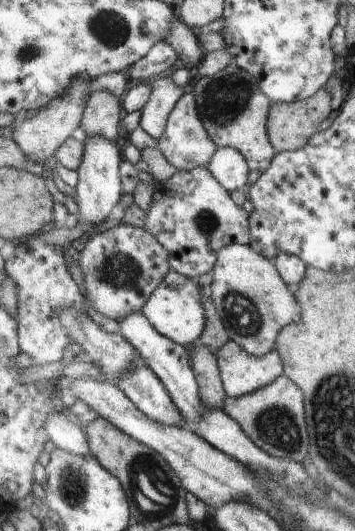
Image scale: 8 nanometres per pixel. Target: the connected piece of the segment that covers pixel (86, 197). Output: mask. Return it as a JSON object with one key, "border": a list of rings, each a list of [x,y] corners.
{"border":[[[87,136],[84,143],[86,153],[79,169],[81,180],[77,185],[76,201],[79,203],[79,220],[84,220],[92,226],[108,219],[125,193],[121,173],[124,155],[120,153],[120,147],[115,141],[104,136]]]}

